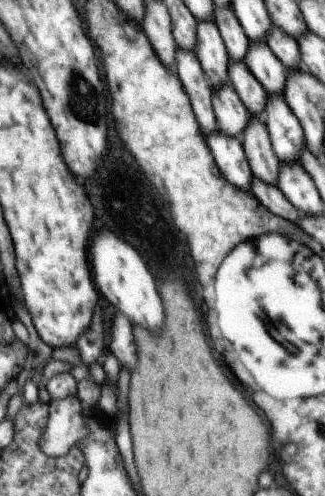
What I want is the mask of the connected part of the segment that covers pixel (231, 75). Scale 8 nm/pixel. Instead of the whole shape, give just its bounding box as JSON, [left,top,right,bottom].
[228,59,267,118]

